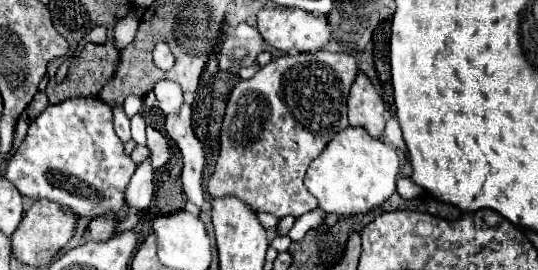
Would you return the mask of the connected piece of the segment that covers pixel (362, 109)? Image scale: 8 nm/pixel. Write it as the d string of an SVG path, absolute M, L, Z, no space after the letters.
M358 74L348 98L348 120L350 126L362 126L372 136L382 138L386 124L386 106L382 96L372 86L366 74Z

